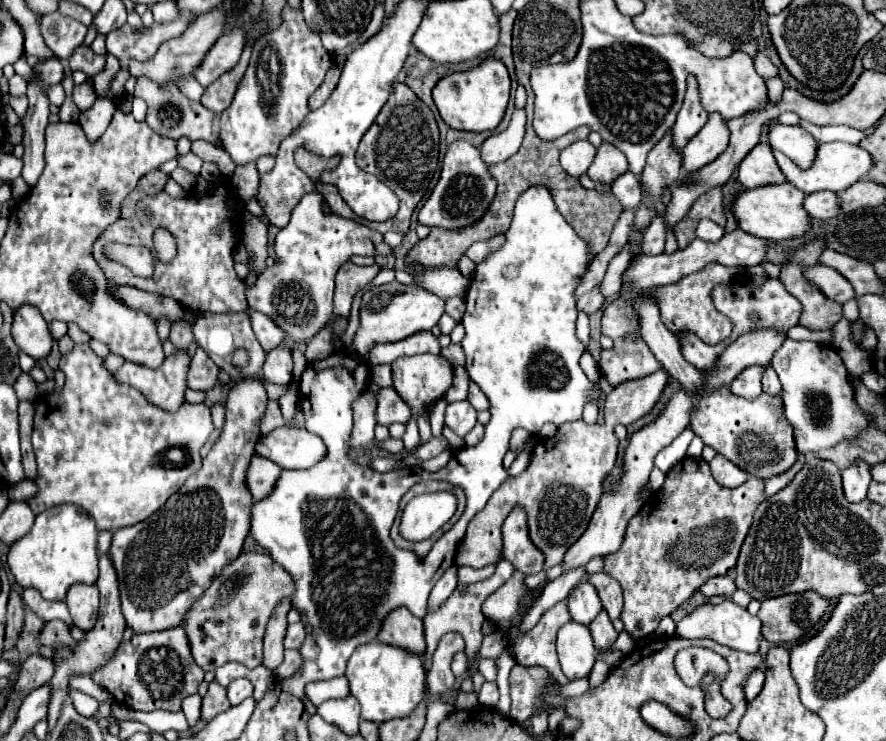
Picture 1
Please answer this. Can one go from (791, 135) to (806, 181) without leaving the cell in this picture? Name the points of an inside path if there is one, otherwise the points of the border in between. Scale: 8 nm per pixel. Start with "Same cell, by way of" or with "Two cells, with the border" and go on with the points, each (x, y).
Two cells, with the border (773, 149), (783, 152), (800, 170), (806, 171), (811, 169), (812, 164), (815, 162), (819, 143)

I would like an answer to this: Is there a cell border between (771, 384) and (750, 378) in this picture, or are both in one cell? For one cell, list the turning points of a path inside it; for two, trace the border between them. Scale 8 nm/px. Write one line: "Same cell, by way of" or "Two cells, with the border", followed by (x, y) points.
Two cells, with the border (763, 393), (763, 386), (761, 381), (764, 372), (767, 370), (767, 366)

